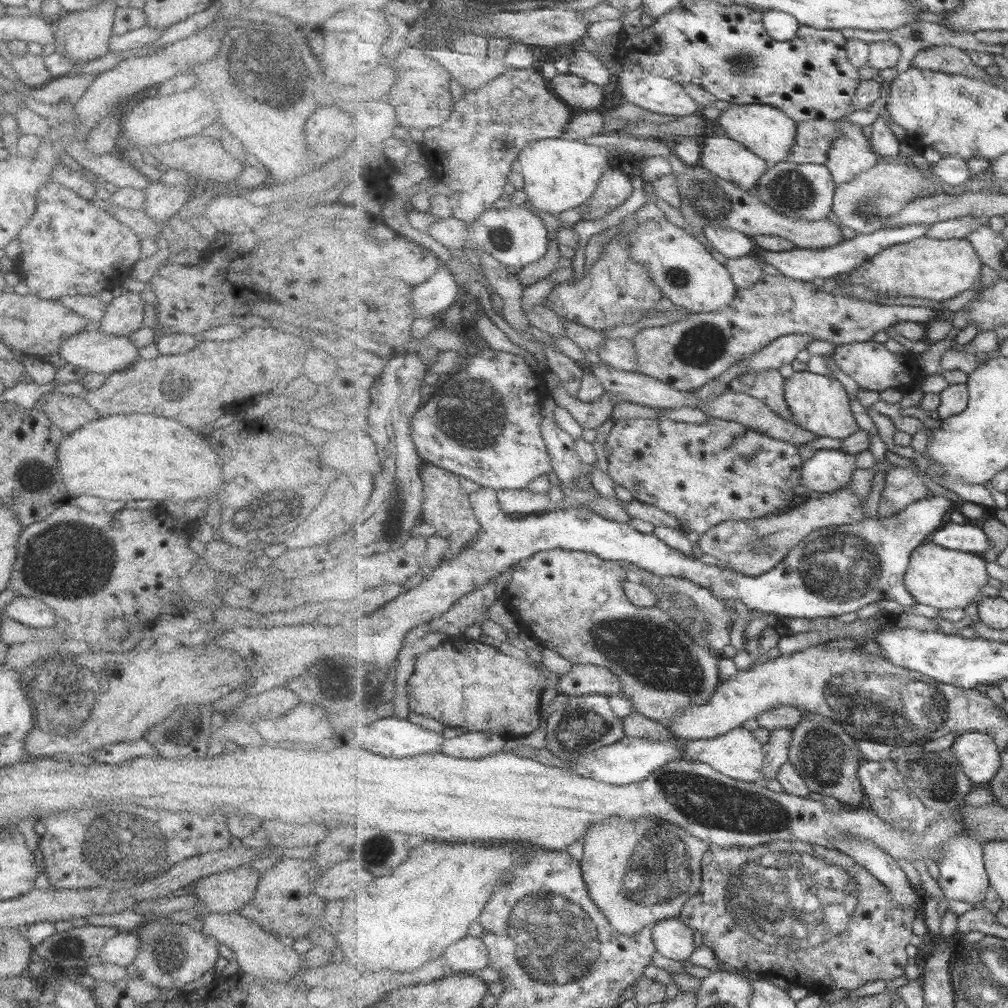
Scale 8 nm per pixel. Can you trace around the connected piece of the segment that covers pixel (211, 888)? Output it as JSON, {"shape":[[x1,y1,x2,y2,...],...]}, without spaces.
{"shape":[[249,865,228,868,196,881,195,894,202,908,209,913,239,912,254,899,262,875,258,869,252,869]]}

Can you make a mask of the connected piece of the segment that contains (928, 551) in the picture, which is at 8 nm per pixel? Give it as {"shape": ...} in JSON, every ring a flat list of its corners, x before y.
{"shape":[[929,541,914,551,906,584,918,603,938,610,962,608,971,611,979,605,982,590,988,584,995,584,995,581,990,577,988,561,982,558,982,554,949,549]]}

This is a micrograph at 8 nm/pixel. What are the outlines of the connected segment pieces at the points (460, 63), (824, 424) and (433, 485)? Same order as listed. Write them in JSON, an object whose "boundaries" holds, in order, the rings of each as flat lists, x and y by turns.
{"boundaries":[[[432,47,428,49,428,56,438,60,453,74,453,78,458,80,465,90,478,89,504,75,512,65,504,62,504,59,474,58,468,54,458,54,448,48]],[[808,370,796,371,786,379,786,399,794,413,794,422,819,436,845,440,861,430,852,410,852,398,848,396,846,386,836,377,831,378]],[[424,463,422,475,426,484,423,521,437,529,437,536,449,540,450,548,447,549,443,559,458,558,472,544,472,540,478,538,478,534,482,530,482,523,471,500,471,493,460,484,458,475,432,463]]]}

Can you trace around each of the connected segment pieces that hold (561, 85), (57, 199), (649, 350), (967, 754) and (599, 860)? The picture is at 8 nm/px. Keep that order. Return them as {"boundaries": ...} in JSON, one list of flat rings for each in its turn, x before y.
{"boundaries":[[[571,72,549,80,555,94,571,106,584,110,602,110,604,104,604,88]],[[56,182,41,187,38,192,36,213,19,233,22,253,16,274,27,282,29,292,44,300,58,300,66,295,97,295,102,290,121,286,141,259,141,239,133,230,115,220,97,201,81,198]],[[784,274,781,275,766,275,765,278,758,282,754,288,746,288,740,289,734,302,731,305,728,305,725,308,722,308,719,312,706,312,706,313,694,313,691,318,685,319,680,323,671,323,666,326,660,326,658,328,646,328,642,329,638,332,638,334,633,338,635,344,638,348,638,354,640,354,640,373,644,373,645,375,655,376,658,380,664,381,666,384,671,384,674,388,678,390,692,391,694,389,700,389,703,386,706,386,710,380,715,380,716,378,720,378,724,372,728,372,731,366,734,366,736,361,740,361,740,359,744,359,744,357,748,357,748,355,752,355,752,353,756,353,756,351,760,351,762,347,767,347,768,345,776,342,782,336,788,336,790,334,808,334,808,336,812,336,812,338,816,338,818,340,828,340,828,342,834,342,836,347,839,345,852,344,856,342,868,342,871,341,878,332,882,332,885,329,891,328,896,324,901,324,902,322,914,322,918,324,924,324,925,326,929,325,936,321,936,319,941,319,942,316,946,313,948,316,952,316,948,312,944,312,941,310,935,310,932,308,923,308,916,306,887,306,883,304,874,304,874,302,870,302,868,300,855,300,852,298,847,298,842,295,835,295,834,293,824,292,824,290,820,290,816,284,813,284,808,281,799,281]],[[969,732,960,735,952,749,976,786,990,785,1004,764,1000,745,988,733]],[[616,814,606,822,594,824,584,839,584,858,581,860,582,872,598,906,602,908,618,932,625,936,635,936,646,926,654,927,662,920,679,918,688,900,702,890,704,884,703,860,711,844,694,836,690,830,666,823,660,818,638,818,628,820]]]}

